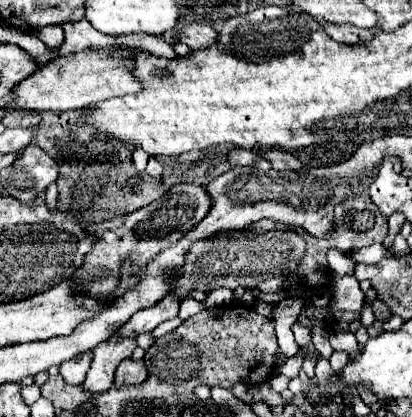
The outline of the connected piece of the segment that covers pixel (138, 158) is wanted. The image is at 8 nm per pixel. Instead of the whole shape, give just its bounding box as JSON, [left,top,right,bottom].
[132,147,149,173]

